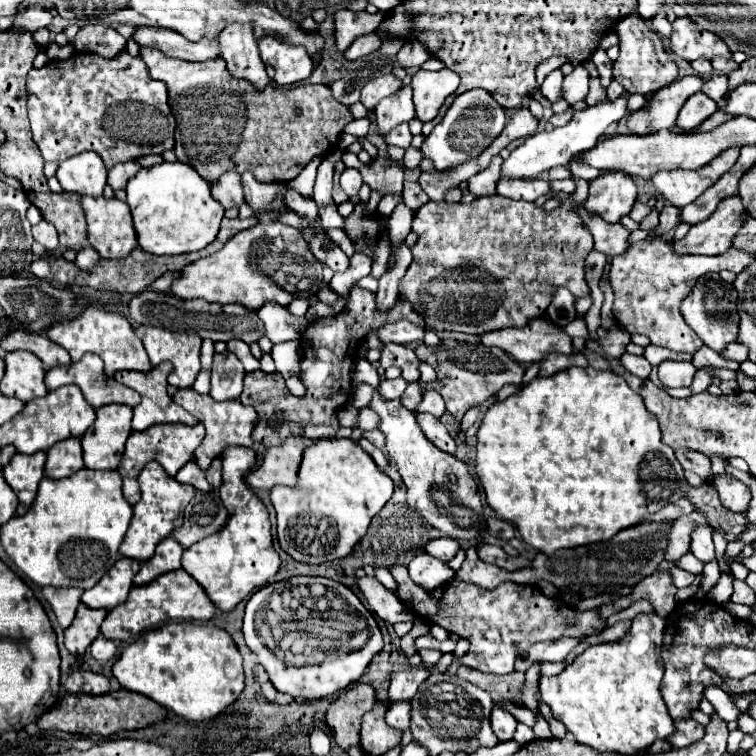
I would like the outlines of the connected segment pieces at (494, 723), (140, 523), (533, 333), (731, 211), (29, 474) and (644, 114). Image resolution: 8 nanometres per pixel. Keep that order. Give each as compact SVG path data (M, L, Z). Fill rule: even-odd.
M495 708L491 712L491 728L493 728L495 736L499 738L499 742L505 742L505 740L513 738L515 728L517 728L517 720L507 710Z
M149 462L143 472L139 474L139 486L141 486L141 500L133 506L133 520L131 526L123 538L121 554L125 558L133 558L139 562L145 562L153 556L157 544L171 534L175 524L181 524L183 510L195 496L195 488L187 484L179 484L175 478L171 478L157 462Z
M533 318L523 328L491 330L479 336L483 346L497 346L513 356L517 362L539 362L545 354L571 354L571 338L555 324Z
M739 194L735 198L723 198L717 210L703 222L691 226L687 236L675 242L675 250L681 254L705 254L717 256L731 248L735 234L745 222L743 200Z
M39 452L31 456L15 454L13 460L5 466L3 470L5 480L19 498L17 516L23 516L33 504L37 494L37 484L43 478L43 464L45 464L45 452Z
M683 76L677 78L669 88L665 86L663 90L657 90L651 104L643 106L641 110L633 112L627 126L631 134L649 134L649 132L659 132L663 128L673 126L679 108L687 100L687 96L699 92L703 88L703 78L701 76Z

